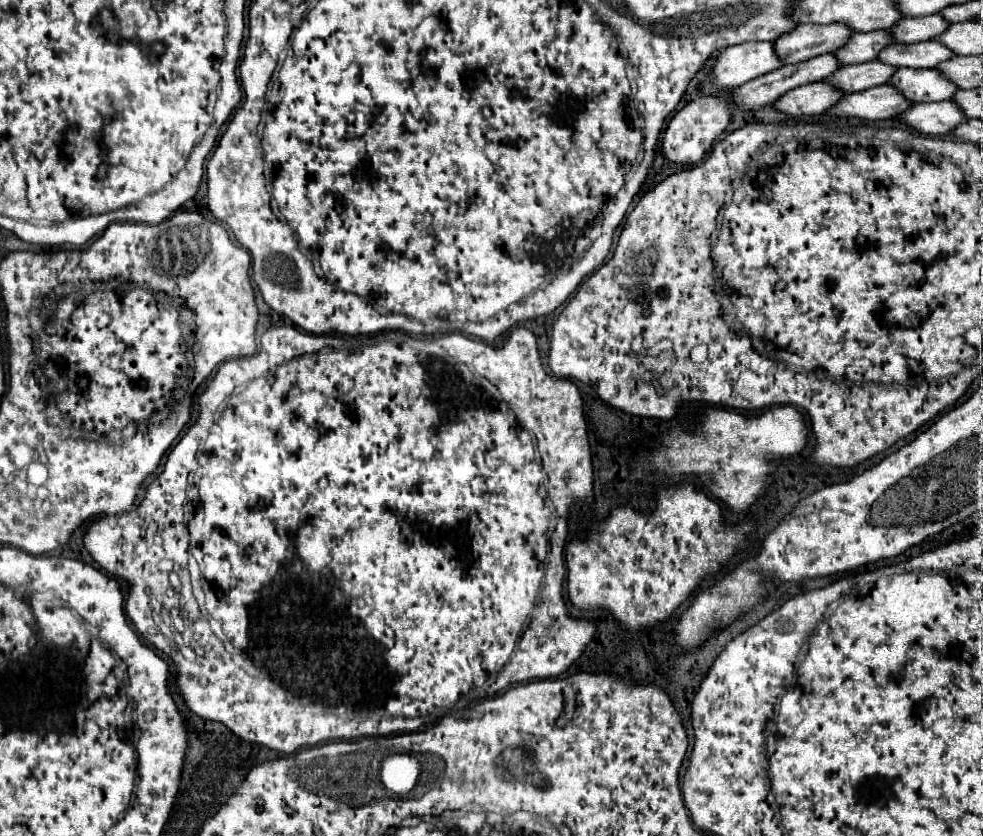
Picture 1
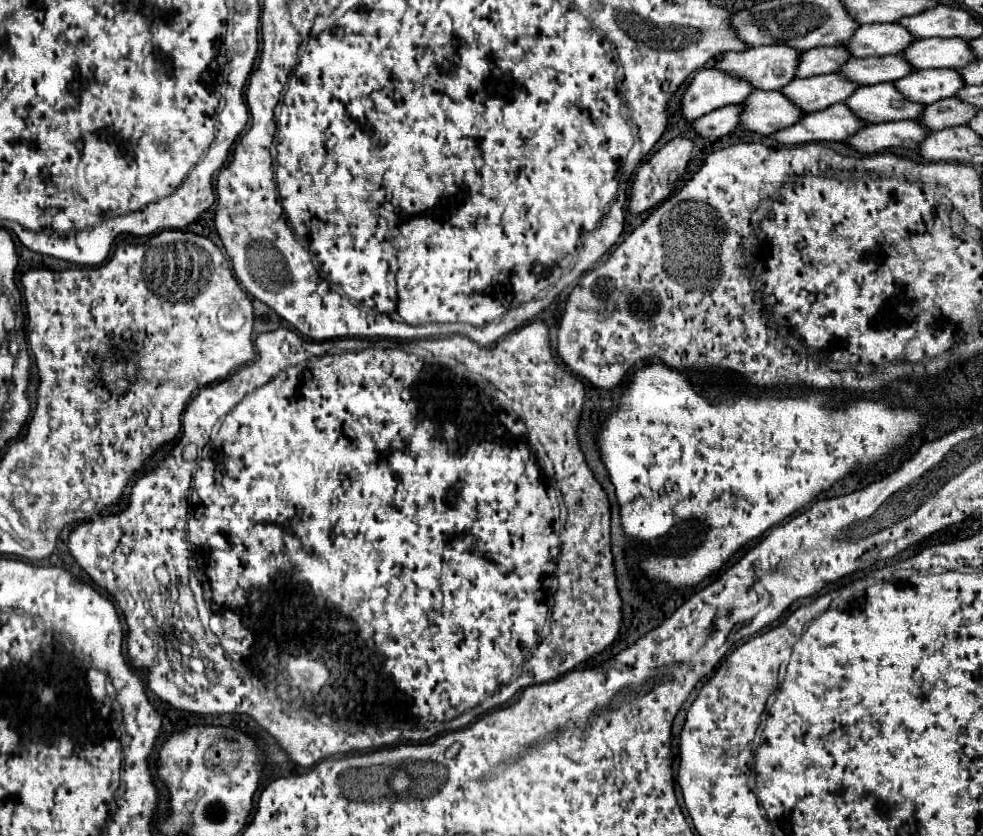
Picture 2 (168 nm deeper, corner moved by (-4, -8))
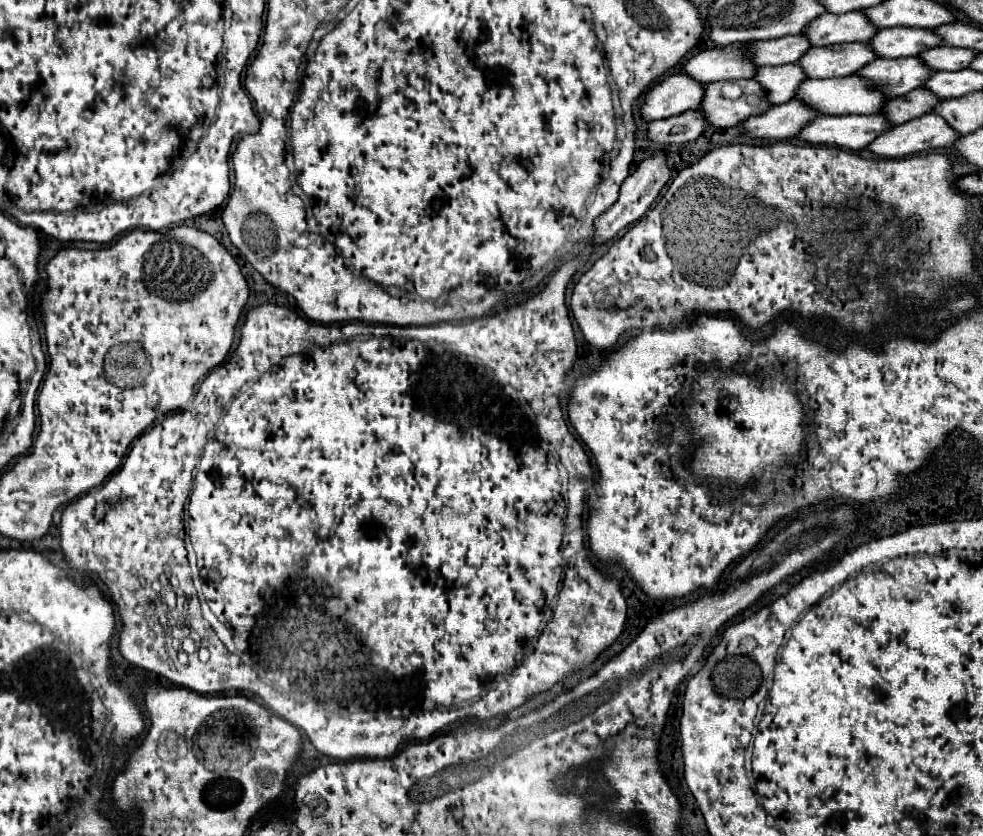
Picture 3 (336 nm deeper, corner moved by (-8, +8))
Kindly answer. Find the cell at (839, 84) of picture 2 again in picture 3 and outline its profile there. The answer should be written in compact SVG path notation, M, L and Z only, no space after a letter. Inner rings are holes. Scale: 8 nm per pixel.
M797 64L759 66L753 80L765 90L769 104L785 104L795 96L795 88L803 82L803 72Z

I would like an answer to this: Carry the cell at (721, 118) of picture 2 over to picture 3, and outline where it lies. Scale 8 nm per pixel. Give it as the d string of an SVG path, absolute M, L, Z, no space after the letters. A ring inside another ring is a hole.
M687 110L683 116L673 116L667 120L655 120L647 126L647 138L661 146L693 142L707 130L707 122L699 116L699 110Z

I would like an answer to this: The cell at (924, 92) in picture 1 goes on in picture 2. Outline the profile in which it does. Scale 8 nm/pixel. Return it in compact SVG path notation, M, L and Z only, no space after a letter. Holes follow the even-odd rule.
M881 82L871 86L861 86L845 100L849 108L863 120L871 124L895 122L895 120L915 120L923 114L925 104L911 102L895 88L893 82Z

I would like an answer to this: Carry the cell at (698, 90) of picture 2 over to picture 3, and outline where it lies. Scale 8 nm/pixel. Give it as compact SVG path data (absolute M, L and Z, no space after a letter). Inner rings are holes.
M681 74L667 76L659 84L653 84L645 94L639 110L641 118L645 122L653 122L693 110L699 104L699 92L703 92L703 84L695 84Z

